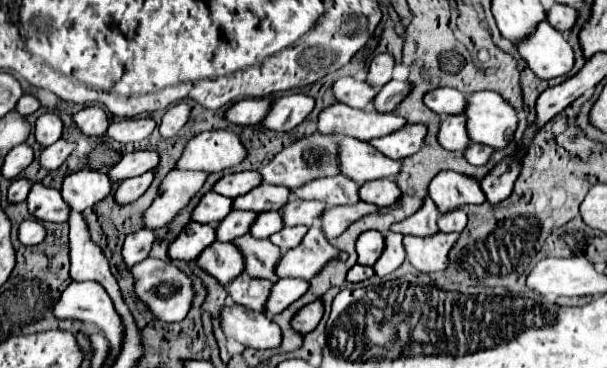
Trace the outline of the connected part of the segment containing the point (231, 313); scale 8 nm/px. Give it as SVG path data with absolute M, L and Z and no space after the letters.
M245 306L223 308L221 310L221 328L227 336L233 336L247 348L255 350L271 350L281 344L281 328L263 318L263 314L255 314L255 310L247 310Z

